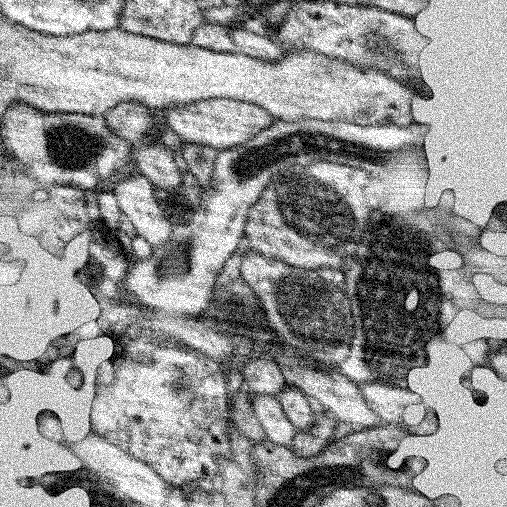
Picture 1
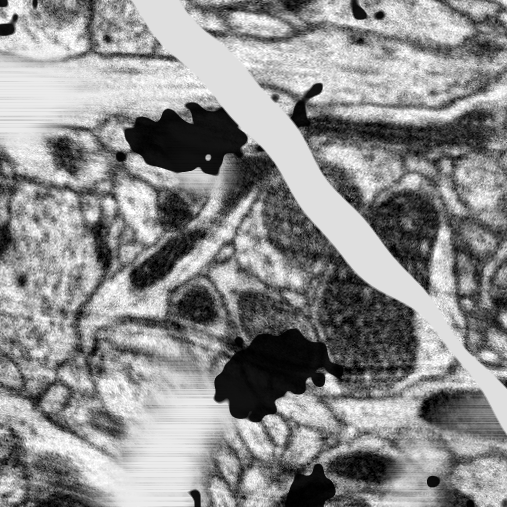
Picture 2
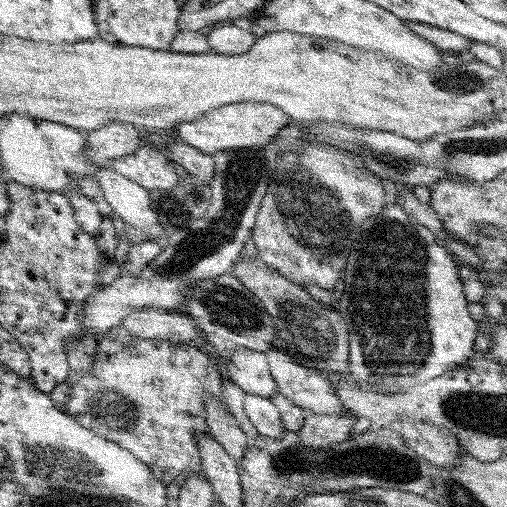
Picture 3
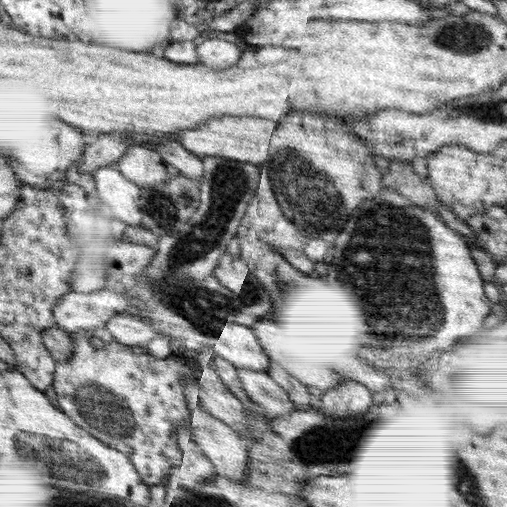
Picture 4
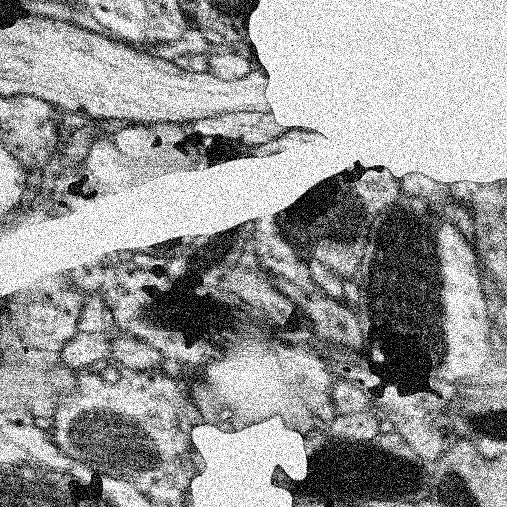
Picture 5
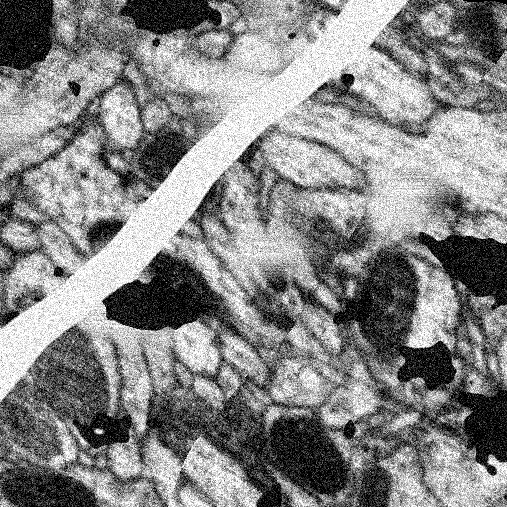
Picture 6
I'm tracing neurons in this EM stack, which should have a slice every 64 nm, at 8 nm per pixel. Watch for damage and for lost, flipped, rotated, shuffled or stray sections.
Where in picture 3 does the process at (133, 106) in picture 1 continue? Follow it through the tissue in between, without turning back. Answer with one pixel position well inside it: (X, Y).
(120, 139)

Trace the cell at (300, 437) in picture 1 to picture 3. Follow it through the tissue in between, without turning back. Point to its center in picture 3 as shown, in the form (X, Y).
(320, 432)

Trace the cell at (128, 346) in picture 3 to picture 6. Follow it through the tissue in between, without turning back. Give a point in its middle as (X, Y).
(70, 356)

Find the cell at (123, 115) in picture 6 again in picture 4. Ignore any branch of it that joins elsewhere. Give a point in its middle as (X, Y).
(122, 196)

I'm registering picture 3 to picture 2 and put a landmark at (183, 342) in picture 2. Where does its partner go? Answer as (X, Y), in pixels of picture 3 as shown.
(215, 336)

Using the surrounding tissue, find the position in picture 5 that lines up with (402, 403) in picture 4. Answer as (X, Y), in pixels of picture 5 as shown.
(407, 437)

